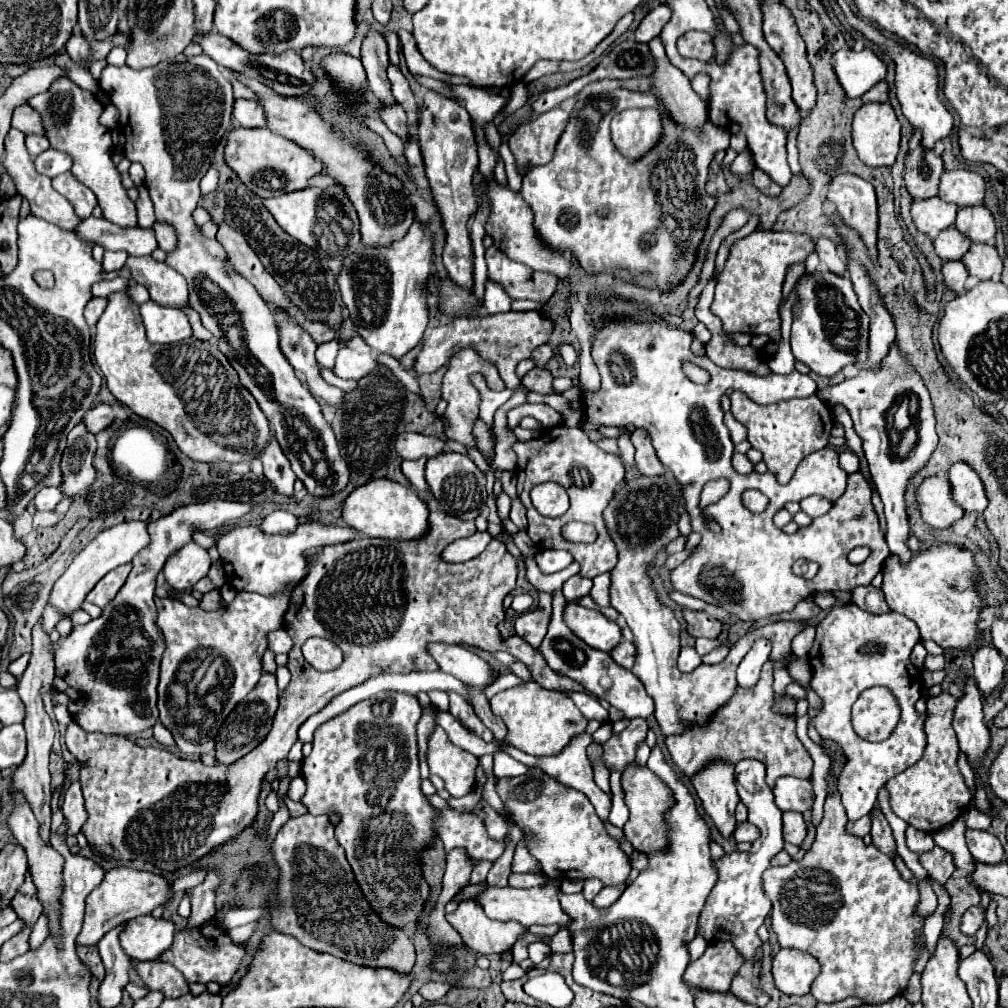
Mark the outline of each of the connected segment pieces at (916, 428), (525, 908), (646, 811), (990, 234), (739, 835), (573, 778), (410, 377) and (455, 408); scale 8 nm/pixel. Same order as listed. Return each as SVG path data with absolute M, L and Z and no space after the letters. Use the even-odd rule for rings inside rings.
M892 344L888 356L884 356L884 364L878 370L860 370L856 378L848 378L836 386L828 386L818 392L820 400L832 400L830 404L842 404L848 408L854 430L864 442L864 454L868 458L870 474L874 486L882 498L884 514L886 514L886 544L890 552L898 554L902 562L912 558L912 552L906 546L908 540L908 516L906 516L906 488L910 478L920 472L932 452L936 450L936 418L928 388L924 380L916 372L916 368L908 362L908 358L900 352L898 344Z
M550 880L542 886L536 888L512 888L512 886L504 886L504 888L496 888L496 886L486 886L476 898L474 898L486 912L488 918L492 920L500 920L500 922L520 922L522 926L532 926L532 924L558 924L560 928L568 926L572 920L568 914L562 912L560 908L560 900L558 900L558 886L554 886Z
M630 764L622 772L622 790L624 790L624 802L630 812L629 820L624 824L624 834L632 842L634 850L652 854L652 852L666 852L668 850L668 824L664 820L664 814L674 806L672 790L646 766Z
M984 204L960 208L956 228L966 234L972 242L992 242L996 234L994 216Z
M742 822L736 826L736 832L734 832L736 842L754 842L756 836L760 836L760 830L750 822Z
M582 734L582 736L574 738L558 756L552 756L552 758L534 758L534 756L524 754L524 752L518 750L518 748L504 748L504 752L508 752L512 758L520 760L520 762L526 764L526 766L532 766L532 764L538 766L538 764L540 764L542 770L544 770L546 774L554 776L558 782L562 780L562 784L572 786L572 788L576 788L576 790L582 790L582 792L588 796L588 800L594 804L596 814L598 814L602 820L606 820L608 814L610 814L610 806L612 806L612 794L602 792L602 790L596 786L594 778L592 778L592 766L590 766L590 760L588 760L588 756L586 756L586 748L588 748L590 742L592 742L592 736L590 736L590 734Z
M402 367L402 372L399 372L399 379L407 390L419 395L420 389L416 379L415 372L408 372Z
M462 348L460 352L456 352L452 358L450 358L450 366L444 374L444 382L442 382L442 398L448 402L448 408L446 408L446 418L448 418L448 430L446 430L446 436L448 438L454 438L458 442L462 442L464 446L476 446L474 442L474 436L472 436L472 424L474 424L474 418L478 418L478 406L480 406L480 392L472 386L470 382L470 376L472 374L482 374L486 378L486 386L490 390L504 390L506 384L504 380L500 378L496 366L488 360L484 360L474 348Z

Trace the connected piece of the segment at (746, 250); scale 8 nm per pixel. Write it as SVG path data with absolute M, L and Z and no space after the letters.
M754 230L746 238L736 240L730 246L728 260L720 272L714 302L710 306L712 314L722 320L726 332L744 334L768 334L772 344L760 350L760 358L774 358L780 344L780 302L786 272L792 264L806 262L808 254L816 250L816 242L808 234L794 232L774 232L774 230Z

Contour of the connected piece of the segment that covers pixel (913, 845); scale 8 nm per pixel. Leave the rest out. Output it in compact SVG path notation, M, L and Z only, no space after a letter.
M912 826L906 828L906 842L908 842L908 848L916 854L924 854L928 850L934 848L934 840L932 840L932 834L928 832L920 832Z

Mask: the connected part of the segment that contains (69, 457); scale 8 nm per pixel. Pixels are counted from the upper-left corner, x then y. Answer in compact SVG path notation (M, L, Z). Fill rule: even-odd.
M78 422L68 434L68 446L62 456L64 484L60 486L60 490L64 492L64 496L78 498L92 486L96 476L96 470L92 466L94 452L96 452L94 434L86 430L84 422Z

